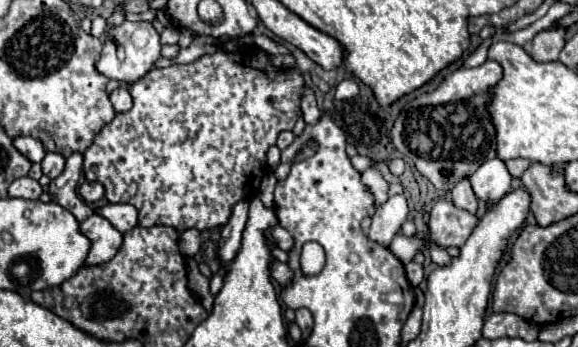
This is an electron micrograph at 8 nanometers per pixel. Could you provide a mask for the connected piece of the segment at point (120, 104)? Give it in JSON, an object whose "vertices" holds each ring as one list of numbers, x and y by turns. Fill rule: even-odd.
{"vertices":[[117,87,117,89,113,89,113,93,111,93,111,103,113,103,113,109,115,109,117,113,129,111,129,107,131,107,133,103,131,103,131,95,129,95,127,87]]}

